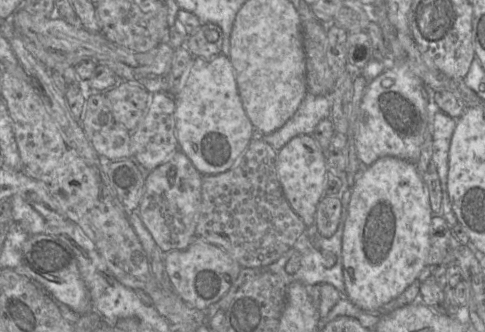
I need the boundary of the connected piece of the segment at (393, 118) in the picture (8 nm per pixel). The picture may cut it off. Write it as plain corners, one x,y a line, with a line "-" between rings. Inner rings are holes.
388,56
387,69
383,71
381,74
379,74
377,77
375,77
372,81
368,82
364,95
362,97
362,101
361,101
361,105
359,109
359,116
357,121
357,134
356,134
356,149
357,149
358,158
361,161
362,166
368,167
372,165
373,163
375,163
378,159
385,156
392,156
392,157
400,158
412,163
417,163
421,154
422,145
424,143
425,137
430,127
431,127
431,107
427,100
426,85
418,76
416,76
409,69
406,62
398,62
396,60
390,59
390,57
-
386,78
390,78
393,80
393,84
390,87
384,87
382,85
382,81

